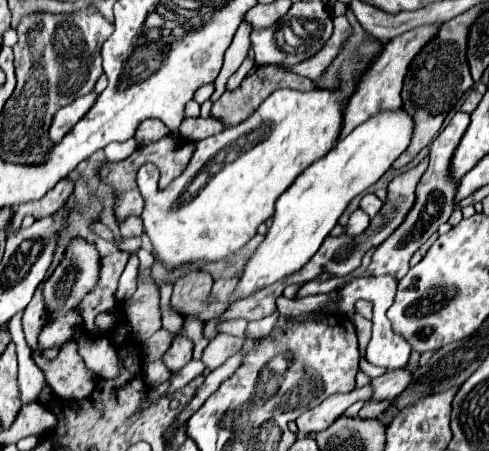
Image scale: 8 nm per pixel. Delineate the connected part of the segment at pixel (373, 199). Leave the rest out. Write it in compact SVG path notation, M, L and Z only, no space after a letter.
M368 192L368 194L364 194L362 200L360 200L360 208L362 208L370 218L374 218L374 216L380 212L380 208L382 208L382 200L380 200L376 194Z

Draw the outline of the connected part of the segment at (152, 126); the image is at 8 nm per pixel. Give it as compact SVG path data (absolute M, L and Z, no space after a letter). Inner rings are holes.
M148 118L148 120L144 120L144 122L138 126L134 138L136 138L138 146L144 146L144 144L150 144L152 140L160 140L160 138L164 138L168 132L170 132L170 130L164 126L162 120Z

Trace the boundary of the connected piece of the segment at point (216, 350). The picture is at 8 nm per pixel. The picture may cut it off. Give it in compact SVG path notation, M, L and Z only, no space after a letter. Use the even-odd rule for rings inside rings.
M218 334L210 344L204 348L202 362L208 370L216 370L222 366L230 356L234 356L242 348L242 338L230 336L230 334Z

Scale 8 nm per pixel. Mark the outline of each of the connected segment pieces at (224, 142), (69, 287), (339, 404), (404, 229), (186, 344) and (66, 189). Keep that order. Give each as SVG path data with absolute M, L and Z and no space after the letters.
M366 44L360 48L358 62L344 64L340 68L344 78L344 82L340 84L340 94L334 94L330 90L272 92L264 100L264 104L260 104L260 108L252 116L248 116L248 120L244 120L244 124L236 124L220 134L200 140L188 168L164 190L158 188L158 168L154 164L144 164L138 172L138 188L144 196L142 220L144 230L154 246L154 258L160 260L166 270L174 270L188 262L218 262L240 250L256 234L256 228L274 214L276 198L300 176L300 172L304 172L304 168L308 168L308 164L320 160L336 144L336 136L342 126L342 108L356 84L356 78L352 74L362 74L368 68L368 60L378 54L380 48L376 44Z
M84 238L70 240L62 262L56 266L52 276L44 284L44 304L48 312L48 324L38 334L38 346L42 350L62 346L64 342L72 340L74 334L84 330L84 322L80 320L80 300L86 296L86 292L92 292L92 288L98 284L100 276L100 254L96 244L86 242Z
M364 386L364 388L356 388L352 392L346 392L346 394L332 394L332 396L328 396L322 404L318 404L316 408L304 412L296 420L298 432L306 434L306 432L326 430L348 406L352 406L358 400L366 400L370 394L372 394L370 386Z
M456 112L450 120L450 124L438 134L438 138L430 144L430 166L424 172L424 176L420 178L418 186L416 186L416 202L410 208L408 216L404 218L404 222L392 232L392 236L388 236L374 252L372 262L368 266L368 274L372 276L396 276L396 280L400 280L406 272L408 272L408 262L412 258L412 254L430 238L432 232L438 230L438 226L442 222L448 222L452 210L454 210L454 192L456 192L456 182L448 178L448 164L452 158L454 148L458 146L462 134L466 132L470 124L470 116L466 112Z
M178 336L170 344L170 348L164 352L162 362L170 372L178 372L180 368L184 368L184 364L188 364L188 360L192 360L192 348L194 348L192 340Z
M60 180L44 198L18 206L12 221L14 232L20 229L23 218L28 215L34 218L44 218L56 212L66 202L66 198L72 194L72 186L74 184L68 180Z

